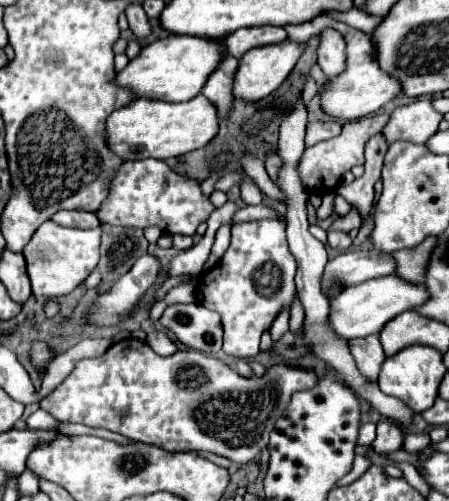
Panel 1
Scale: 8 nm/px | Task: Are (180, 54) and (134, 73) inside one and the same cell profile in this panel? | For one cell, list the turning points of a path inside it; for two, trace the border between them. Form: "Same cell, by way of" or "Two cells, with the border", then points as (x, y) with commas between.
Same cell, by way of (141, 75)

